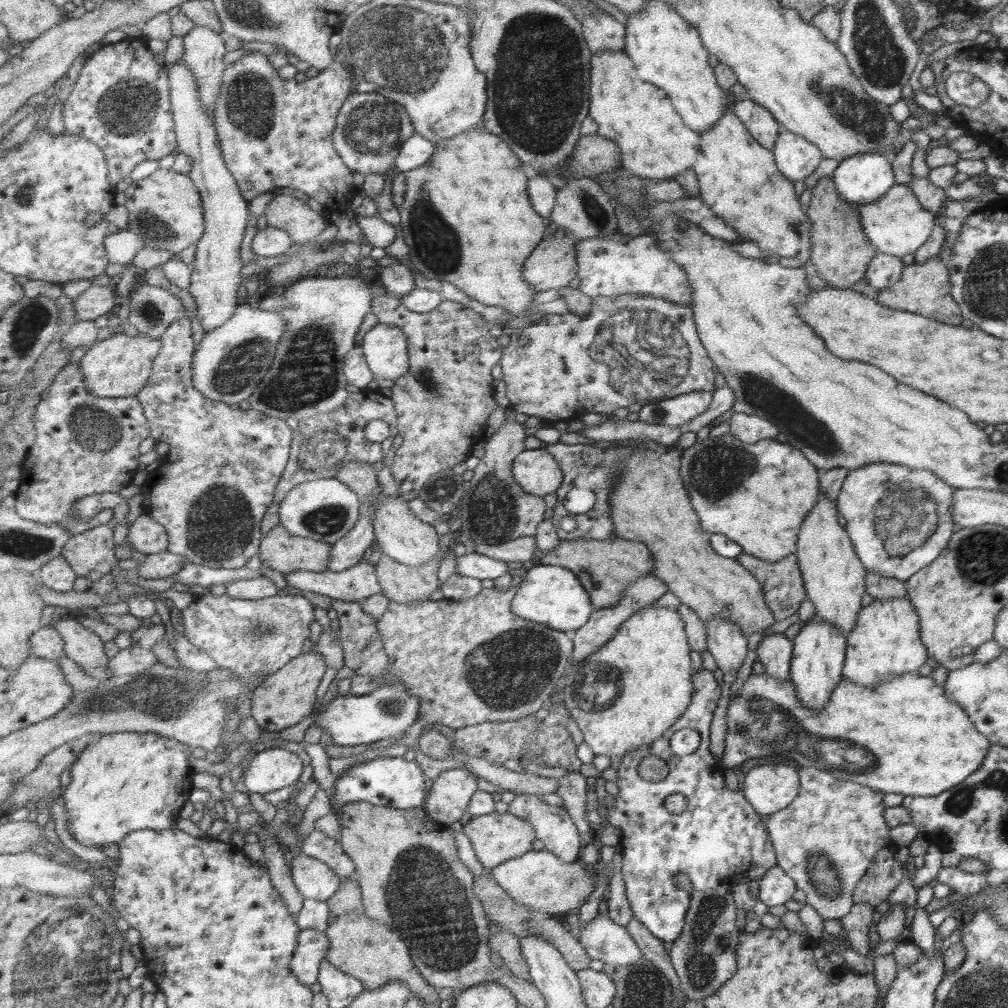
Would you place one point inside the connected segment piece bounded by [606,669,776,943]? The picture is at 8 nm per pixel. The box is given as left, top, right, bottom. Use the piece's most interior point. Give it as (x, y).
(719, 840)

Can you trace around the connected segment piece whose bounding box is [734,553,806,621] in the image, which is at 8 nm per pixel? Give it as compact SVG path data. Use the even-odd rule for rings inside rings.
M741 553L734 559L759 581L765 605L775 621L789 618L798 612L799 604L806 596L793 553L775 562L759 560L750 553Z

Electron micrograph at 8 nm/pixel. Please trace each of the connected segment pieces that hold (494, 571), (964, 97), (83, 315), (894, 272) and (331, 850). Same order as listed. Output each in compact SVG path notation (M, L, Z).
M477 552L468 553L458 558L456 562L458 571L471 578L479 580L492 580L505 576L509 572L509 566L503 560L497 560Z
M951 72L943 85L949 99L970 108L978 108L988 96L987 85L968 72Z
M90 286L75 299L75 318L93 321L99 316L108 315L115 308L115 298L118 296L118 291L112 286Z
M875 253L863 278L874 289L884 289L894 285L900 279L903 264L899 258L885 253Z
M321 830L313 831L303 840L301 852L331 865L340 878L353 878L356 873L356 864L344 851L342 844Z

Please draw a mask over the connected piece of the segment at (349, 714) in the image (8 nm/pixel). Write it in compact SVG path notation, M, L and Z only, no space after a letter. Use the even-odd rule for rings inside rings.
M382 685L366 696L337 696L329 704L321 706L313 723L318 724L323 732L328 732L335 745L369 745L409 730L418 720L420 708L420 699L417 696L402 688Z

